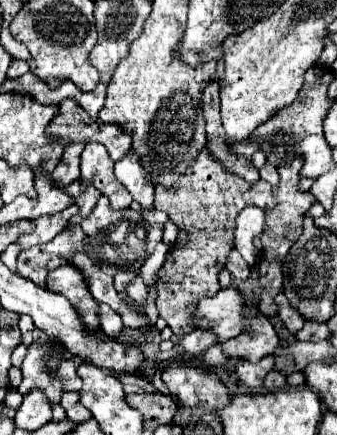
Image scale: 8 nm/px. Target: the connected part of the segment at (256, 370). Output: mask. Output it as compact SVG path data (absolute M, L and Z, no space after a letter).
M269 355L261 359L259 363L247 363L247 361L237 361L237 375L247 387L261 387L265 375L273 369L275 355Z

